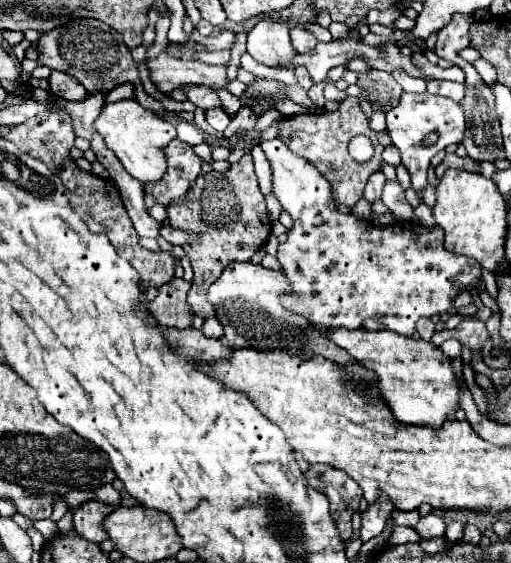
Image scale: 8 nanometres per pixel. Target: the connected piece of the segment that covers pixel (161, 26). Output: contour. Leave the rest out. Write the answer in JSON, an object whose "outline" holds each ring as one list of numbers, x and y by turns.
{"outline":[[162,16,158,22,156,22,156,40,154,44,148,48,148,54,146,54,146,60,154,60,156,54,162,54,168,46,168,28,170,28,170,18,168,16]]}

